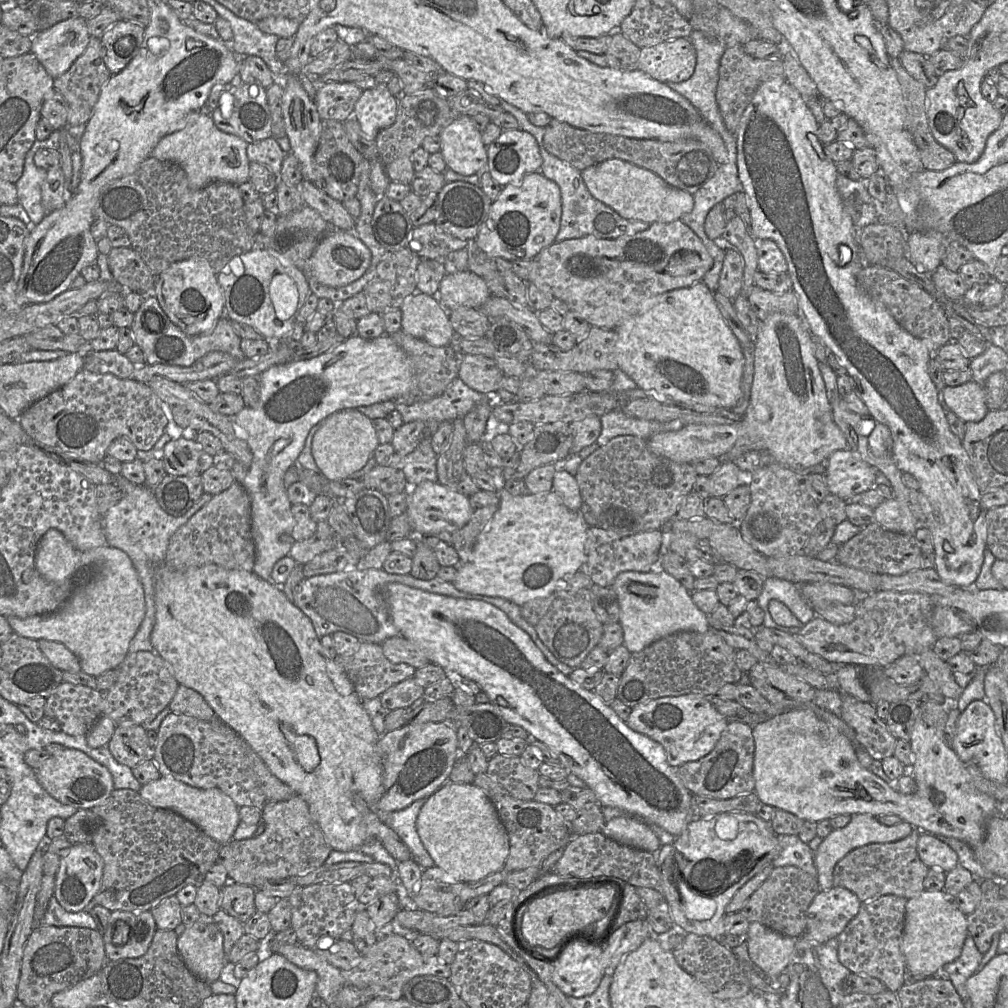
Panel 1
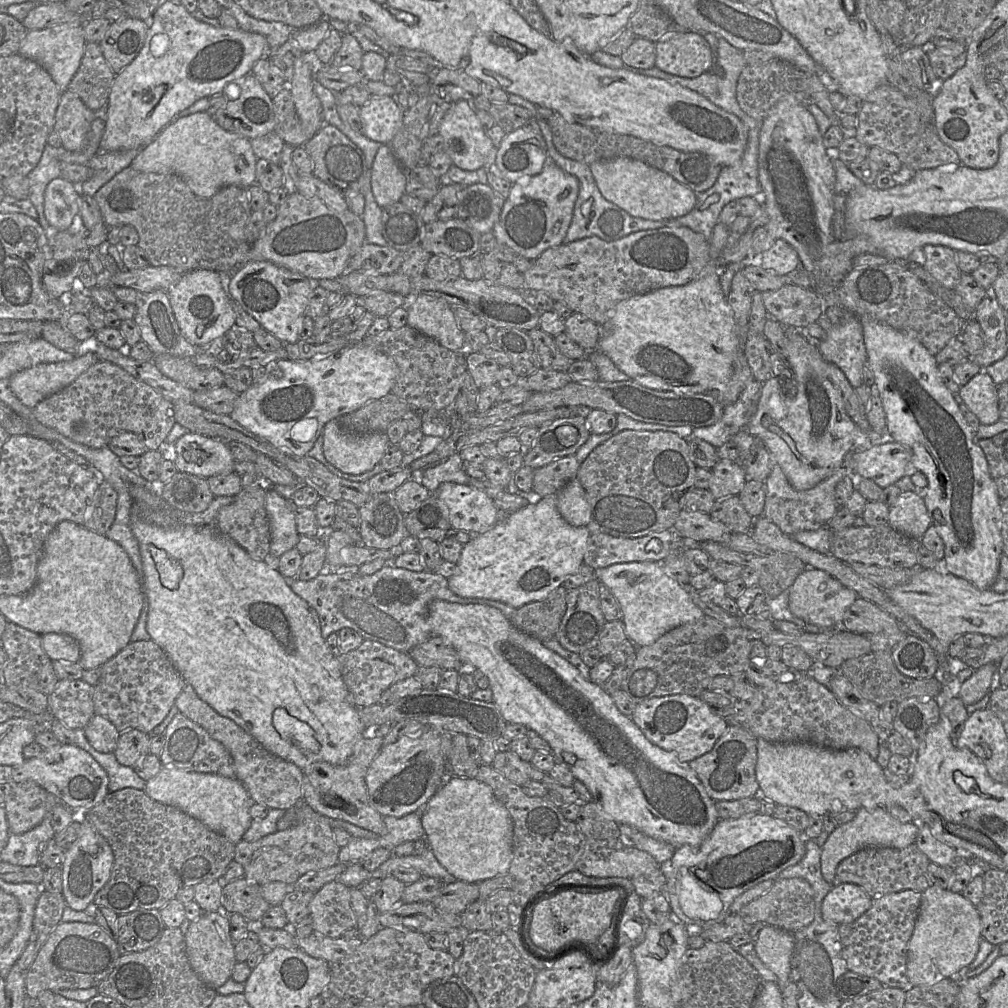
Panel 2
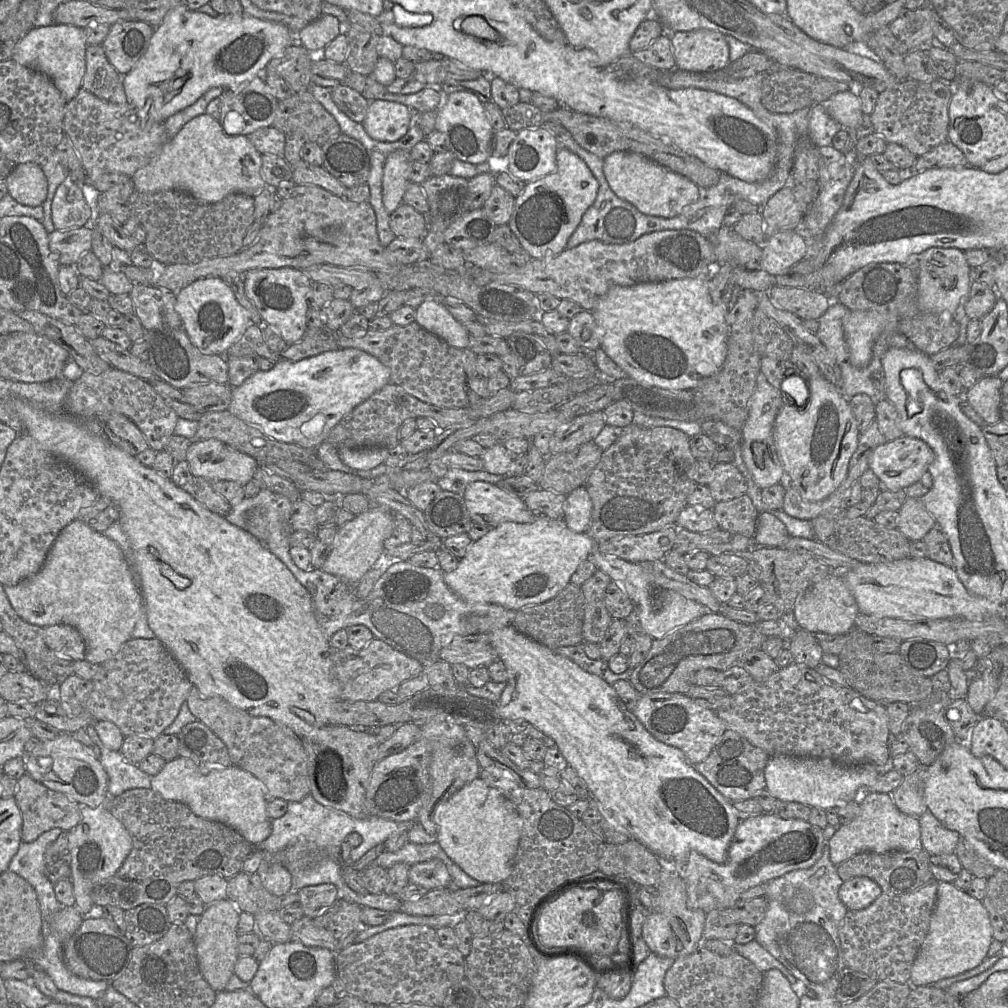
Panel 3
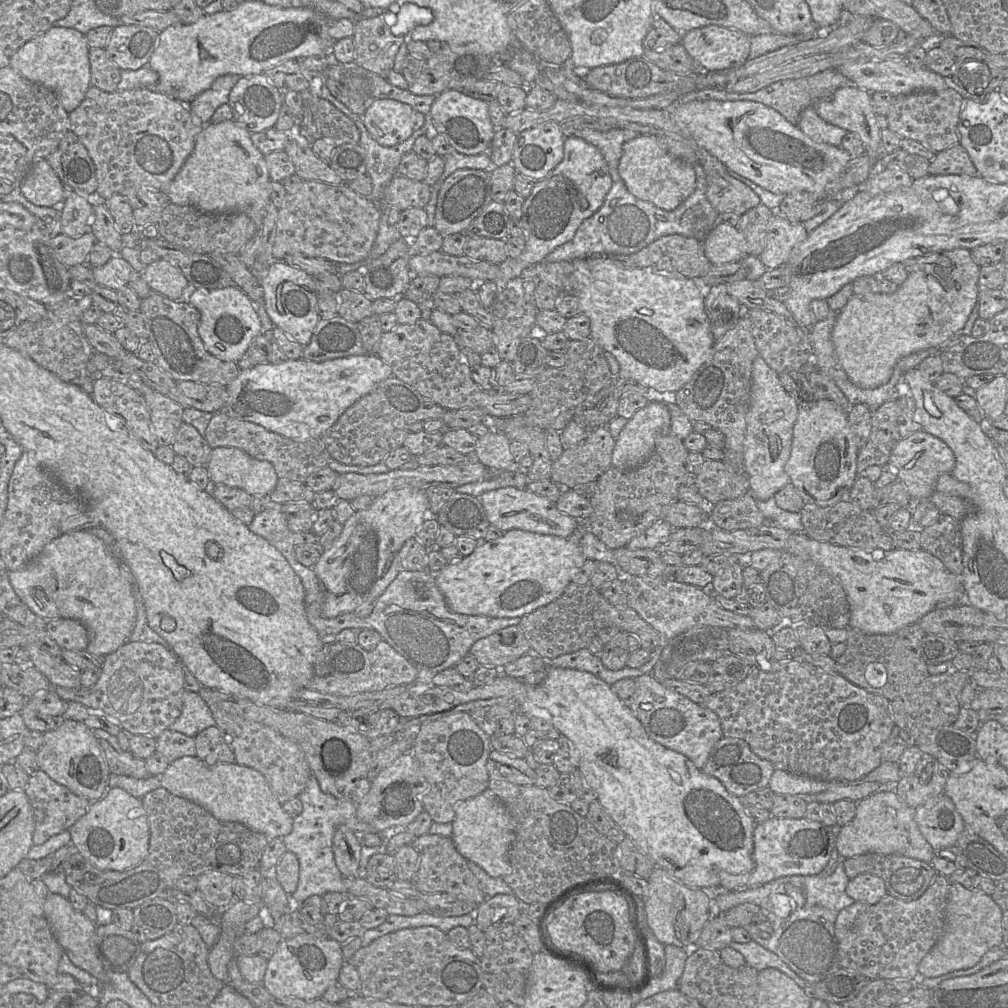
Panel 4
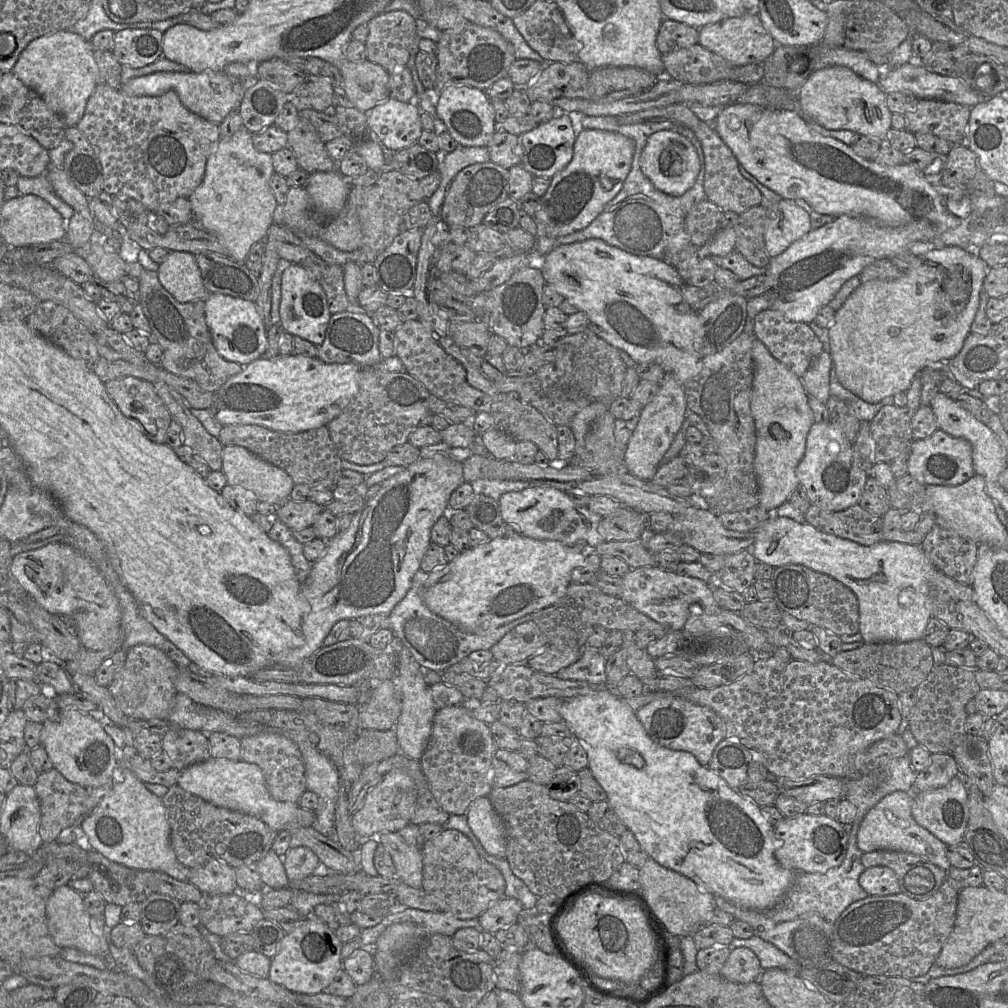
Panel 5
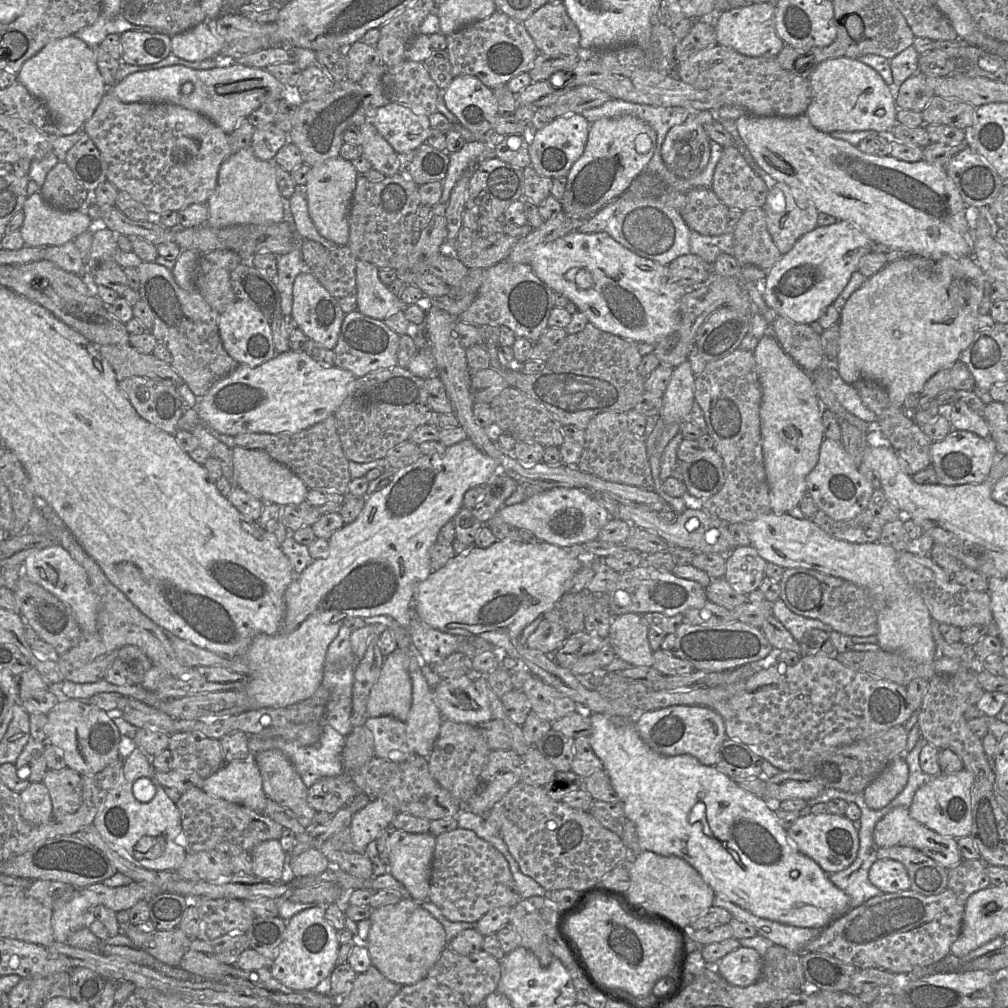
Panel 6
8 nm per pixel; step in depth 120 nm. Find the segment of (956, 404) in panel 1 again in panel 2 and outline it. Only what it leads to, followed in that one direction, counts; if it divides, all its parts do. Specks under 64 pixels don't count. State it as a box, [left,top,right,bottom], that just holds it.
[958,370,1000,425]

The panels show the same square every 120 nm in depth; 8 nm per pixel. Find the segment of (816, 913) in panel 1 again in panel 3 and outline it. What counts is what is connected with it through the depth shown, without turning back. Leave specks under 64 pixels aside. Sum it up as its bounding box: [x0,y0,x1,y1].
[838,876,882,910]

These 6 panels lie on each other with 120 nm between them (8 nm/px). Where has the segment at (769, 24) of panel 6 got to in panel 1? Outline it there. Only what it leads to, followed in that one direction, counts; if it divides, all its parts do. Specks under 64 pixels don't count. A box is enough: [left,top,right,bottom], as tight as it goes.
[637,38,696,83]

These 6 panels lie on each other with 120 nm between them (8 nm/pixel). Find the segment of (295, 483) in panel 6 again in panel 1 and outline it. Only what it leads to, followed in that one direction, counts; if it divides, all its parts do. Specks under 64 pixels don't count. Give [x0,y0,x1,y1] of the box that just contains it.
[162,438,204,476]

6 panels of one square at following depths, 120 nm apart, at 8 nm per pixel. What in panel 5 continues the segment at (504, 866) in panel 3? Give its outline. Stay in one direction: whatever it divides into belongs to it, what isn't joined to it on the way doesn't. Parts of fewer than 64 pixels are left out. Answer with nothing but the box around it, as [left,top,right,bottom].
[465,797,506,858]

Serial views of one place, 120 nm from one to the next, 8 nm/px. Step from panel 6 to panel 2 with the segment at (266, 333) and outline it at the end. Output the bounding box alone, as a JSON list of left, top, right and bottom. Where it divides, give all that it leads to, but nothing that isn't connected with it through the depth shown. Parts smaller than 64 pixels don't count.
[167,269,236,347]

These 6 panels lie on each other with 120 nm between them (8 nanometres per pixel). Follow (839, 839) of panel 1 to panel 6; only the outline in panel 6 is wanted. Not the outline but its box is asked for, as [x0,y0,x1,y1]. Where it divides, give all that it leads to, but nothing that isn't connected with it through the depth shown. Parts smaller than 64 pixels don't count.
[873,806,963,870]

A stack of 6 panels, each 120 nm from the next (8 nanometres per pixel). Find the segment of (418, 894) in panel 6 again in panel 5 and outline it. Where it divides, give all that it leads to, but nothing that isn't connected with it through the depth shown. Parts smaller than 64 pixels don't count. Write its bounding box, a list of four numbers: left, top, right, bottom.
[372,832,422,888]

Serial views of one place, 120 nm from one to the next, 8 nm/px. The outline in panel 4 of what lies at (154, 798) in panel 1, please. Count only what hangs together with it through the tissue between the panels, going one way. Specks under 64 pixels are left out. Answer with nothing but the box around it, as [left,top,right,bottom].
[159,756,294,840]

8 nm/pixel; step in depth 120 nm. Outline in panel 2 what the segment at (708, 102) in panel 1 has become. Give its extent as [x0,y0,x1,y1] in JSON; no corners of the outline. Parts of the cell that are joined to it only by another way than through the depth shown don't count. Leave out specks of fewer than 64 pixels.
[629,38,760,131]

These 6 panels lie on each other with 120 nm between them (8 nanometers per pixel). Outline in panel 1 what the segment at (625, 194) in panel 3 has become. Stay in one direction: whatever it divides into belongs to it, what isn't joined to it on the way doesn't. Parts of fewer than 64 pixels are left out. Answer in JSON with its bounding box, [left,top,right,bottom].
[581,159,693,224]

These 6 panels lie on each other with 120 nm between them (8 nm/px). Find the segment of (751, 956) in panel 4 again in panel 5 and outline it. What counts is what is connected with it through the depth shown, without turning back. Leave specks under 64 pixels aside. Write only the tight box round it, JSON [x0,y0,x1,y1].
[730,935,801,971]

